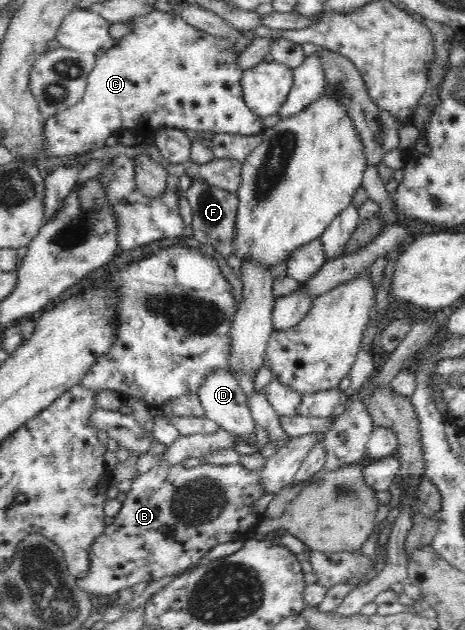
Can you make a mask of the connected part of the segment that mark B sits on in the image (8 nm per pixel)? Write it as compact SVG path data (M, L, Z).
M202 462L201 465L196 467L185 468L183 463L174 464L174 466L162 466L160 464L154 465L146 473L139 474L133 479L131 489L127 492L127 497L122 502L121 509L118 514L113 518L111 525L108 525L102 534L96 538L96 542L92 544L90 550L90 570L89 574L84 579L77 579L77 584L89 594L94 595L112 595L116 596L121 590L132 587L141 582L151 582L152 580L162 579L165 576L182 575L185 570L191 571L198 566L200 558L208 556L208 552L224 542L232 542L232 540L244 539L251 531L254 532L255 527L261 521L263 516L254 513L254 504L256 500L260 500L264 496L264 487L260 481L260 471L250 470L239 462L231 465L212 465Z

